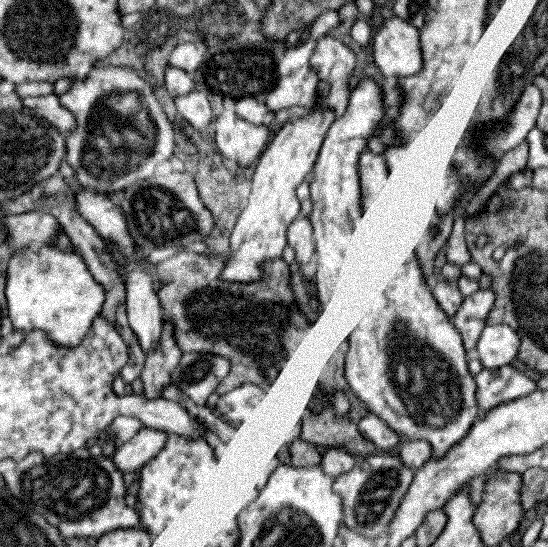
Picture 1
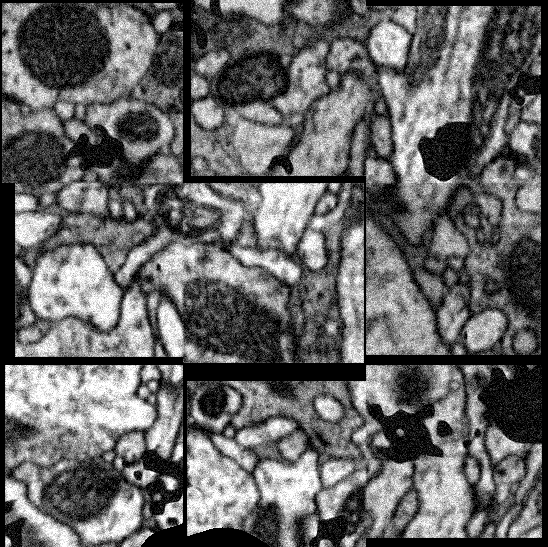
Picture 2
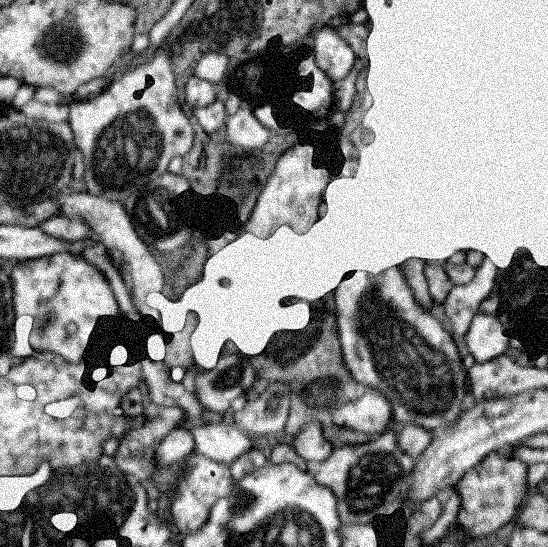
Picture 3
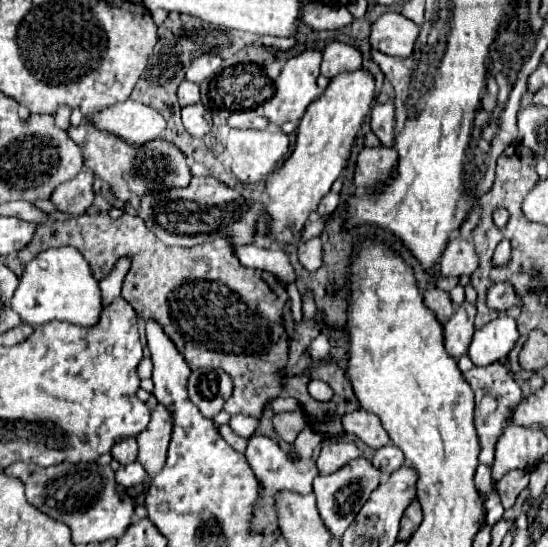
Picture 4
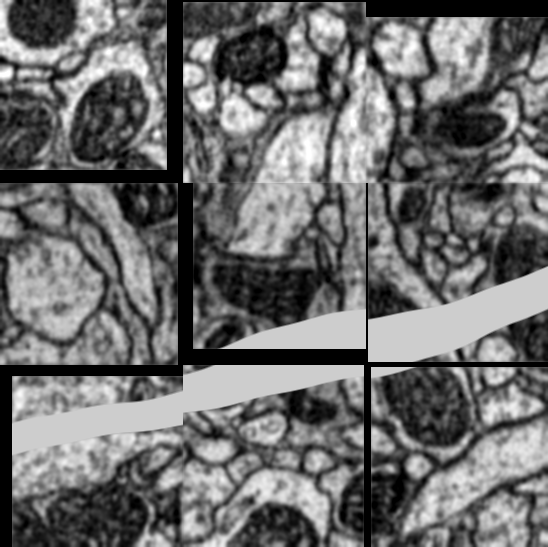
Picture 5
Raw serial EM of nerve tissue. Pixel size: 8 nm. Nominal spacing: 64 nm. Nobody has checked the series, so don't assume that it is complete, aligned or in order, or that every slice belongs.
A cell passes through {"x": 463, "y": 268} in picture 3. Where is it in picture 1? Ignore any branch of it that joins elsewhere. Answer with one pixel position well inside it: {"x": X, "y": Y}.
{"x": 468, "y": 287}

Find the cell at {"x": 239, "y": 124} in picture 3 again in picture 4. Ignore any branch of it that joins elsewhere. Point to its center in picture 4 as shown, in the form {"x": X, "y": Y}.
{"x": 254, "y": 154}

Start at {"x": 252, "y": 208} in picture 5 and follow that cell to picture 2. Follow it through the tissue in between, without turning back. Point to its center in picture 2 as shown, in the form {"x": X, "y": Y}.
{"x": 290, "y": 190}

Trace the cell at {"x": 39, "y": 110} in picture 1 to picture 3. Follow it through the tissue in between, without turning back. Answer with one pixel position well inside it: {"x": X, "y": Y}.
{"x": 35, "y": 110}

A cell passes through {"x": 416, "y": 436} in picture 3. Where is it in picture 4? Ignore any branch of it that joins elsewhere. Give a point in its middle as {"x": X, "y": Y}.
{"x": 388, "y": 459}

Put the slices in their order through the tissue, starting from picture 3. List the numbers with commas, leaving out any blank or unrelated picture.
3, 5, 1, 2, 4

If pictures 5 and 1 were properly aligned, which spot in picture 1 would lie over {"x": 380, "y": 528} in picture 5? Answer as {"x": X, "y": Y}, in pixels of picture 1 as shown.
{"x": 386, "y": 520}

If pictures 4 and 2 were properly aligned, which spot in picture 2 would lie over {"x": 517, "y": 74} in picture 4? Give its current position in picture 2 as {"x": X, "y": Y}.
{"x": 509, "y": 80}

